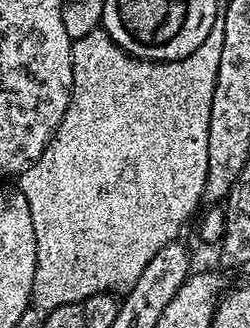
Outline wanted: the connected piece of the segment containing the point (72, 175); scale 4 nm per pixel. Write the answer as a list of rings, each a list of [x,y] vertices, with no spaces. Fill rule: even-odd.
[[[216,20],[209,36],[205,36],[197,52],[172,62],[150,62],[147,58],[134,58],[132,54],[125,53],[102,28],[72,41],[71,104],[39,159],[17,178],[18,190],[23,193],[25,200],[29,200],[29,216],[33,216],[33,236],[37,236],[37,260],[31,296],[34,305],[40,311],[46,312],[55,310],[58,306],[68,306],[94,294],[119,292],[124,288],[129,288],[137,280],[137,276],[145,272],[145,264],[149,264],[149,260],[153,260],[153,256],[157,256],[157,252],[161,252],[165,244],[176,241],[180,237],[183,221],[195,209],[196,211],[200,209],[205,188],[205,172],[209,168],[209,108],[213,102],[214,85],[217,84],[222,38],[223,23]]]

